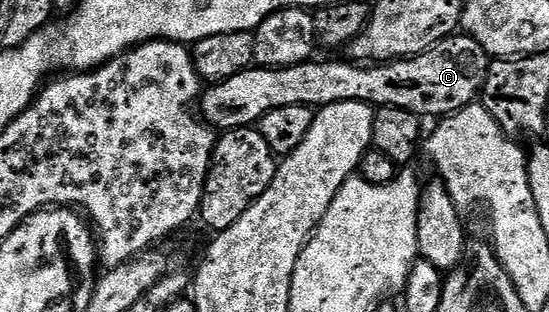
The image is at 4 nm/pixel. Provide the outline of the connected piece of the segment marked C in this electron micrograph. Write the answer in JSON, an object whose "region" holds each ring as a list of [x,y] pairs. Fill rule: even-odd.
{"region":[[[455,35],[443,37],[428,51],[417,53],[415,57],[403,57],[400,61],[318,60],[311,59],[287,69],[251,67],[240,71],[240,75],[232,75],[232,79],[211,84],[200,98],[201,116],[207,125],[218,131],[248,129],[257,126],[260,118],[268,115],[268,111],[276,111],[276,107],[309,105],[317,111],[332,103],[359,101],[378,109],[400,107],[417,113],[422,119],[441,119],[479,100],[492,59],[476,39]]]}

